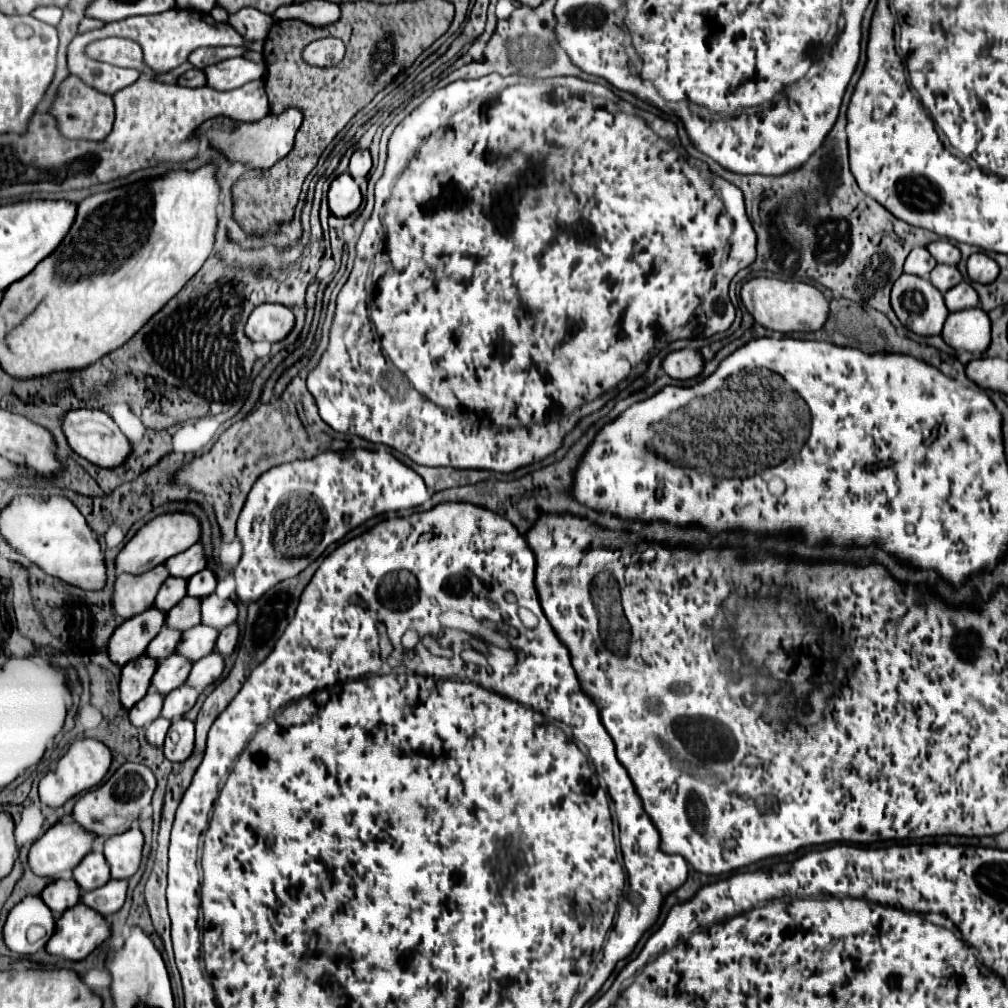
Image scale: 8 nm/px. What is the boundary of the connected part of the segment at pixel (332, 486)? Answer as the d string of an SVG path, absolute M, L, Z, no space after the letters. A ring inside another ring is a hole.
M356 449L352 453L322 453L316 455L314 459L304 459L304 461L292 461L292 463L284 463L280 467L274 467L270 471L266 471L252 487L242 513L238 517L238 525L236 525L236 537L242 543L242 557L238 567L234 569L234 579L236 579L236 597L248 605L252 601L258 601L268 589L272 589L274 585L278 585L282 579L290 579L294 575L298 575L300 571L306 569L306 565L314 559L318 559L322 555L322 551L330 545L340 541L346 533L350 533L352 529L360 527L364 521L390 513L390 511L404 511L404 509L414 509L422 503L426 503L430 499L430 493L426 489L426 485L422 483L422 479L418 477L416 471L412 471L410 467L402 465L392 453L380 449L380 451L366 451L366 449ZM296 491L308 491L324 509L326 515L326 529L322 535L322 541L312 549L312 553L306 553L300 557L294 555L294 543L288 545L288 541L280 541L278 543L278 533L274 533L274 515L276 515L276 507L282 505L282 501L288 499L288 493L296 495Z

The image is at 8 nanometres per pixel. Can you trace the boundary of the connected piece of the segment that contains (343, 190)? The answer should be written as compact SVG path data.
M346 171L342 175L338 175L328 191L328 205L332 215L336 217L346 217L350 213L354 213L362 203L362 193L360 187L356 185L356 181L352 179L352 175Z

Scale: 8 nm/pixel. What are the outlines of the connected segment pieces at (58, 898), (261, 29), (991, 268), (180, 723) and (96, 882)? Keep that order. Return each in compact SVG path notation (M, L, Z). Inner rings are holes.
M58 879L54 883L50 883L44 891L42 891L42 901L48 905L50 911L54 911L56 915L64 913L66 909L74 907L80 901L80 889L76 887L76 883Z
M244 7L242 11L236 11L230 15L228 23L246 39L264 39L270 31L270 25L274 23L274 19L254 7Z
M974 253L968 259L968 275L972 281L992 283L998 277L998 271L1000 271L998 263L984 253Z
M186 717L176 719L166 735L164 743L164 755L170 761L184 761L190 757L194 749L194 723Z
M88 853L74 869L74 881L84 891L98 889L104 883L108 883L108 879L110 879L110 869L102 853Z

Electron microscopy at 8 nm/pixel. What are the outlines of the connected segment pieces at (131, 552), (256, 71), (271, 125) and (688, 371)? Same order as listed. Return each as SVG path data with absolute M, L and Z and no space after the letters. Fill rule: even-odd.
M172 513L172 515L160 515L146 523L116 555L114 569L116 575L120 573L146 573L158 565L162 565L172 555L178 555L180 551L186 551L200 539L200 525L192 515L184 513Z
M234 57L234 59L224 59L218 61L210 67L204 69L208 87L214 87L218 91L230 91L236 87L242 87L248 81L254 79L264 79L266 75L266 63L254 63L246 57Z
M288 107L286 111L274 115L268 113L264 119L254 121L254 123L238 123L230 117L214 117L206 123L202 123L200 133L210 139L210 145L226 153L228 159L240 161L258 169L268 169L282 157L286 157L294 145L294 135L302 123L302 111L296 111L296 107Z
M680 349L670 353L662 361L662 369L672 377L672 379L692 379L696 377L704 367L702 355L694 349Z

